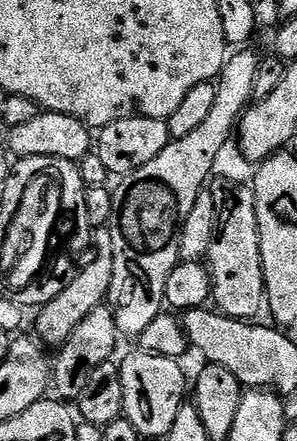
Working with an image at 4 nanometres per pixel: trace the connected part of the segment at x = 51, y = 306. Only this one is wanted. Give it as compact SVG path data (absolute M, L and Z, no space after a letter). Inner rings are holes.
M100 228L94 234L94 250L96 246L96 255L92 262L88 262L79 267L72 279L68 281L68 286L54 300L50 300L46 305L39 307L36 318L36 330L41 343L47 344L52 348L63 346L64 341L71 336L74 328L94 312L108 297L110 280L114 280L114 240L112 239L111 229Z

